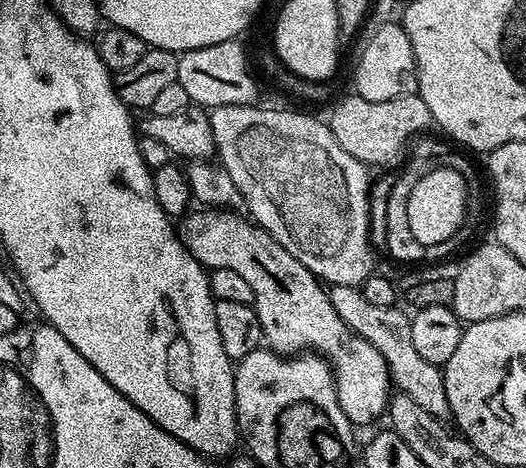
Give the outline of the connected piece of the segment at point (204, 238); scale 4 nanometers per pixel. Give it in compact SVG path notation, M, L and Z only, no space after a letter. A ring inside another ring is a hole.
M196 210L190 211L180 221L179 235L184 240L189 253L199 261L206 270L226 268L235 270L251 286L253 304L259 314L263 340L274 350L316 350L326 357L333 370L333 382L337 385L339 404L343 412L354 426L369 424L377 415L384 413L389 407L391 399L391 379L387 362L383 362L383 354L371 346L361 336L357 336L335 310L329 301L329 293L323 287L322 281L295 258L295 254L288 252L270 232L265 231L260 224L236 211L228 210Z

